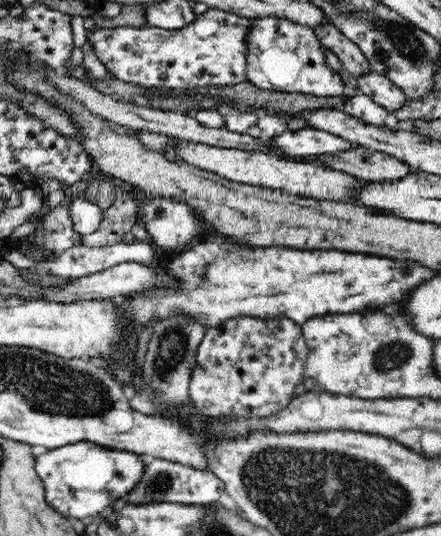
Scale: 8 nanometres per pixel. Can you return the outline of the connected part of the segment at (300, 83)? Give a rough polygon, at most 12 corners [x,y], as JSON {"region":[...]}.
{"region":[[255,18],[246,79],[274,92],[341,95],[311,28]]}

